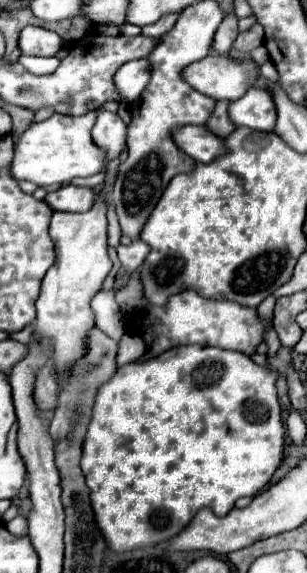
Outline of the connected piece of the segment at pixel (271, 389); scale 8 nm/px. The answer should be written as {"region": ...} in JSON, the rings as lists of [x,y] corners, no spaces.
{"region":[[[178,346],[148,362],[124,364],[108,382],[100,386],[92,408],[92,418],[84,436],[84,444],[82,444],[80,468],[90,490],[90,504],[94,510],[96,526],[102,532],[104,540],[108,542],[110,550],[128,552],[144,546],[156,546],[160,542],[166,542],[168,538],[174,538],[178,532],[182,532],[190,524],[190,520],[202,508],[210,508],[214,514],[226,516],[234,508],[234,502],[238,498],[256,496],[270,482],[270,478],[274,476],[276,468],[282,462],[284,438],[286,438],[286,428],[282,422],[282,408],[278,404],[278,394],[276,394],[276,374],[254,364],[246,354],[224,350],[224,348]]]}

